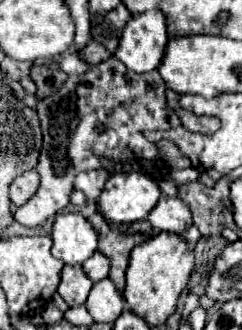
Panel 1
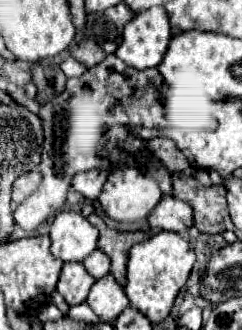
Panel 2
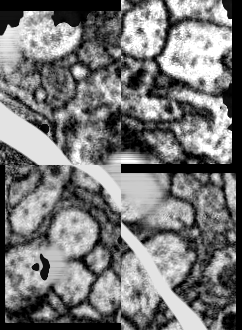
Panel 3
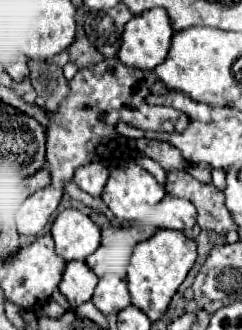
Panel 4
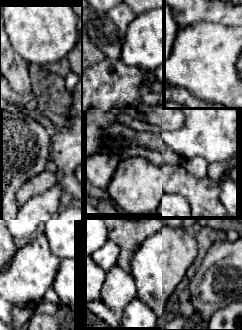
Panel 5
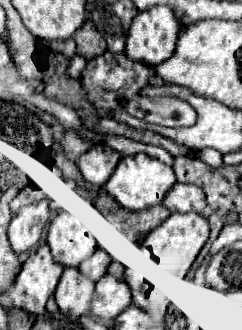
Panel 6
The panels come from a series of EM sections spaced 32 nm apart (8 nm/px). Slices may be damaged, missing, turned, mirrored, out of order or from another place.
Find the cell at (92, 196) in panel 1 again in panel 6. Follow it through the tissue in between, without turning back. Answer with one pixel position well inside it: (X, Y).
(98, 164)

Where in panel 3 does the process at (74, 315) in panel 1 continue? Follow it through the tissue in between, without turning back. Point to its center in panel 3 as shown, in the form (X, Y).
(85, 311)

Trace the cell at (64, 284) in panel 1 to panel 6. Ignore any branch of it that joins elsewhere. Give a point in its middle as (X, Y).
(73, 293)

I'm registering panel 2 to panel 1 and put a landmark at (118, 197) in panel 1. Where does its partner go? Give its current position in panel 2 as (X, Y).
(116, 197)

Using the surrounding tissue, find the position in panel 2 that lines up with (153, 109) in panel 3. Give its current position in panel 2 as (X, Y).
(153, 117)

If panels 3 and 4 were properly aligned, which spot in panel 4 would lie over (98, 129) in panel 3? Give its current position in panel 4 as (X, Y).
(90, 125)

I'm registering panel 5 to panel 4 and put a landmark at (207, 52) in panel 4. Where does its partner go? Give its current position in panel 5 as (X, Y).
(211, 48)

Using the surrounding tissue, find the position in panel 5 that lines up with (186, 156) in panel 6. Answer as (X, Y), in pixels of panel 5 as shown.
(173, 164)

